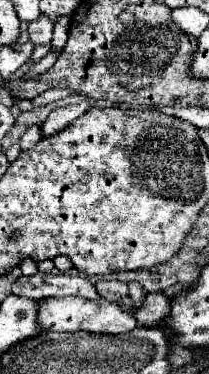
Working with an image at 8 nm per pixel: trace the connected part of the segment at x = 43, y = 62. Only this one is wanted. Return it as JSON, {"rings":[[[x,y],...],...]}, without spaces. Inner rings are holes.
{"rings":[[[50,51],[44,59],[40,59],[32,69],[30,69],[30,73],[26,73],[24,75],[24,79],[30,79],[30,77],[38,77],[40,73],[44,73],[44,71],[48,71],[54,63],[56,63],[56,59],[60,57],[60,51]]]}

